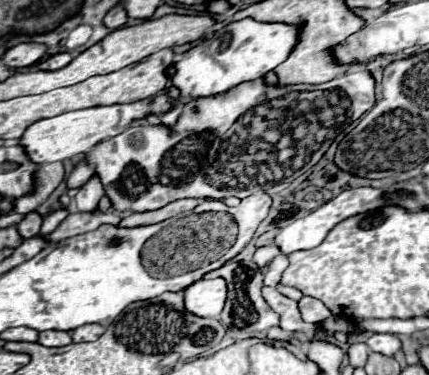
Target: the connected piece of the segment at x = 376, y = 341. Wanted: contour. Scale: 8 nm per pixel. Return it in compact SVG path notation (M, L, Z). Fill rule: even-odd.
M375 333L371 335L367 341L371 351L381 353L381 355L395 355L401 349L401 341L397 335L389 335L389 333Z

